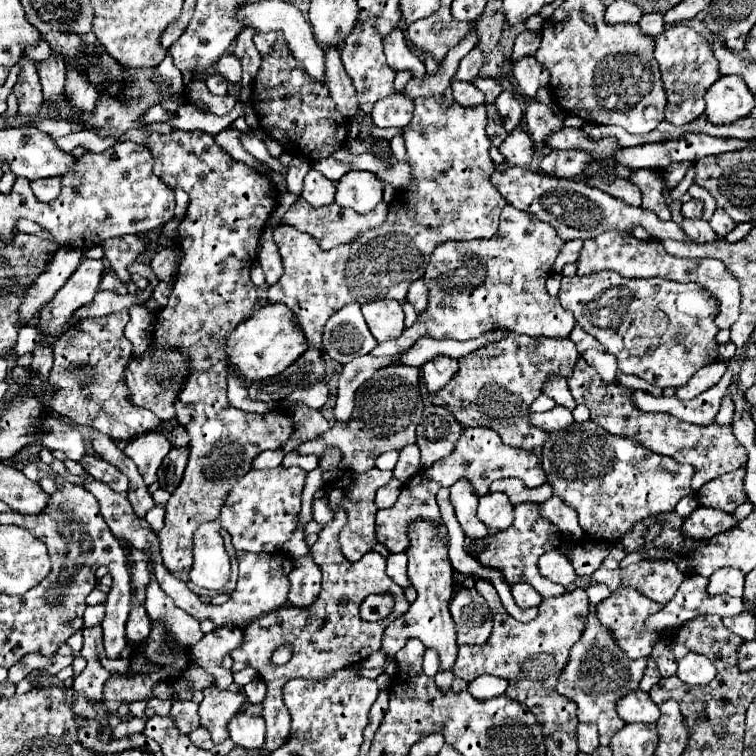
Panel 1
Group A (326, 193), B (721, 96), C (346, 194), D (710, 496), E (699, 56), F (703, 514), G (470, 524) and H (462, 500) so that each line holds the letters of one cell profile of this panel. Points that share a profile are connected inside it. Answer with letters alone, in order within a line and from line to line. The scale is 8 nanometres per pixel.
A
B
C
D
E
F
G H

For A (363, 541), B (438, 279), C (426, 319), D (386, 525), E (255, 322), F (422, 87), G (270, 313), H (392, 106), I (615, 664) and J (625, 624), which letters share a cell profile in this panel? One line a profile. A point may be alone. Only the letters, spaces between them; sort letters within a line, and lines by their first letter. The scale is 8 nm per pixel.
A
B C
D
E G
F
H
I
J

